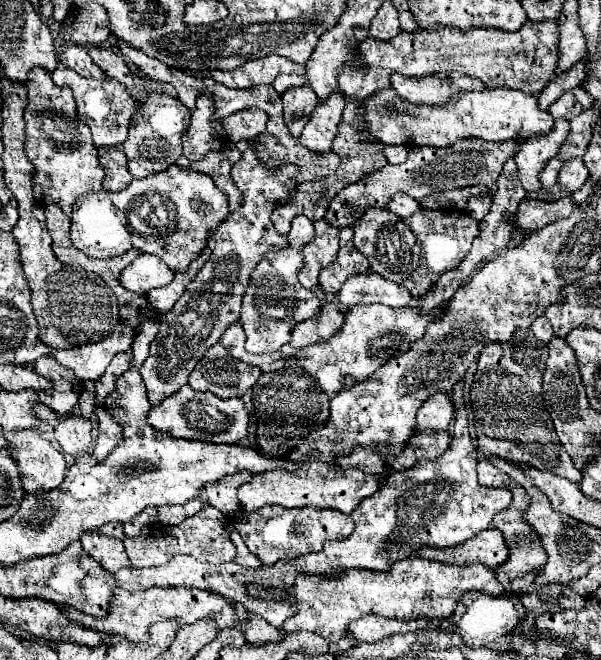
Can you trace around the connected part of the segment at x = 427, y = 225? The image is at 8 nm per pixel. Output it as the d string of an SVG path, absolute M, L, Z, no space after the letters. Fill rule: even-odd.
M367 208L351 228L353 244L369 260L371 270L405 286L413 298L425 296L441 274L457 268L479 236L479 222L461 210L421 208L401 218L391 210Z

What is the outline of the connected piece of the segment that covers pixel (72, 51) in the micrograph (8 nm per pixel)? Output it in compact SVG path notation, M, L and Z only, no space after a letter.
M81 46L65 48L63 52L59 52L59 62L67 64L67 68L75 70L81 76L91 76L91 78L97 78L97 80L107 80L105 72L93 62L93 58Z

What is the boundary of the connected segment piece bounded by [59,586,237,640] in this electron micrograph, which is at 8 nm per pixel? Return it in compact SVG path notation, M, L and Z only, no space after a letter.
M115 588L113 596L111 596L111 604L109 604L109 614L101 618L93 618L93 616L85 616L79 610L67 608L67 606L59 606L59 610L63 610L63 614L69 620L75 620L79 624L83 624L85 628L103 632L107 636L119 636L119 638L127 638L127 640L147 640L147 632L155 622L163 622L163 620L183 620L183 624L191 624L195 620L201 620L205 616L215 616L215 620L219 620L219 626L231 626L237 616L233 610L233 604L229 604L221 594L217 592L207 592L207 590L199 590L199 588L151 588L145 592L127 592L123 588Z

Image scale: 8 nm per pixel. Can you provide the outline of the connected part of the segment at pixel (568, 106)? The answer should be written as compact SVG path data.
M565 92L555 104L551 104L549 114L553 118L571 119L579 116L583 112L583 106L579 104L579 100L573 96L573 92Z

